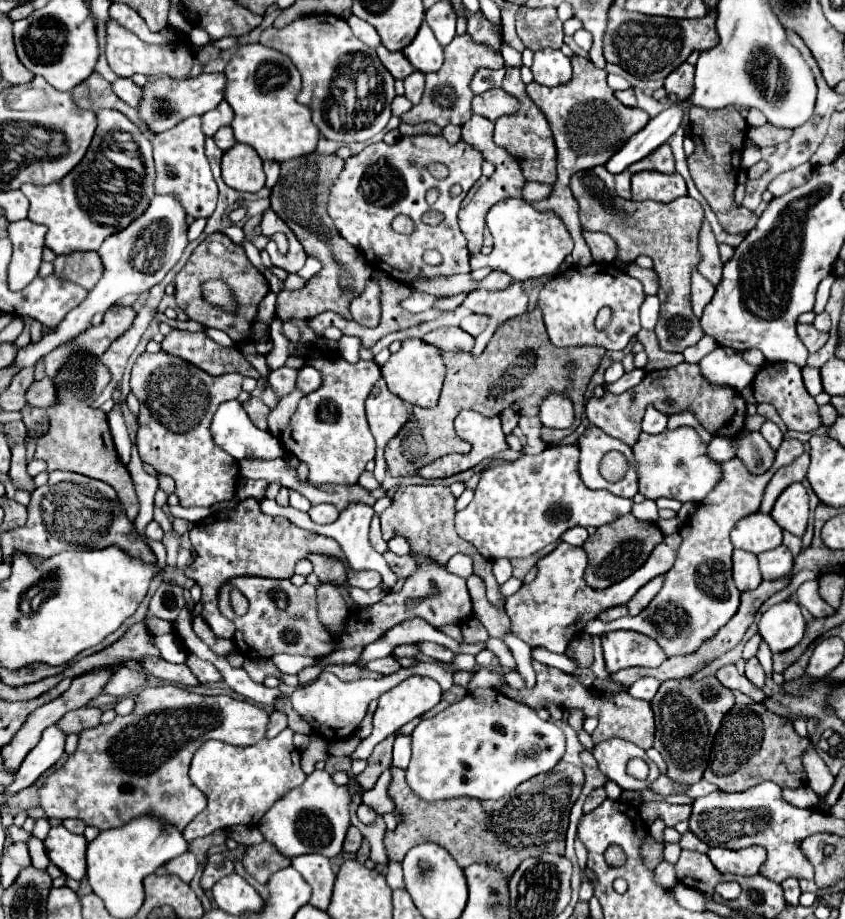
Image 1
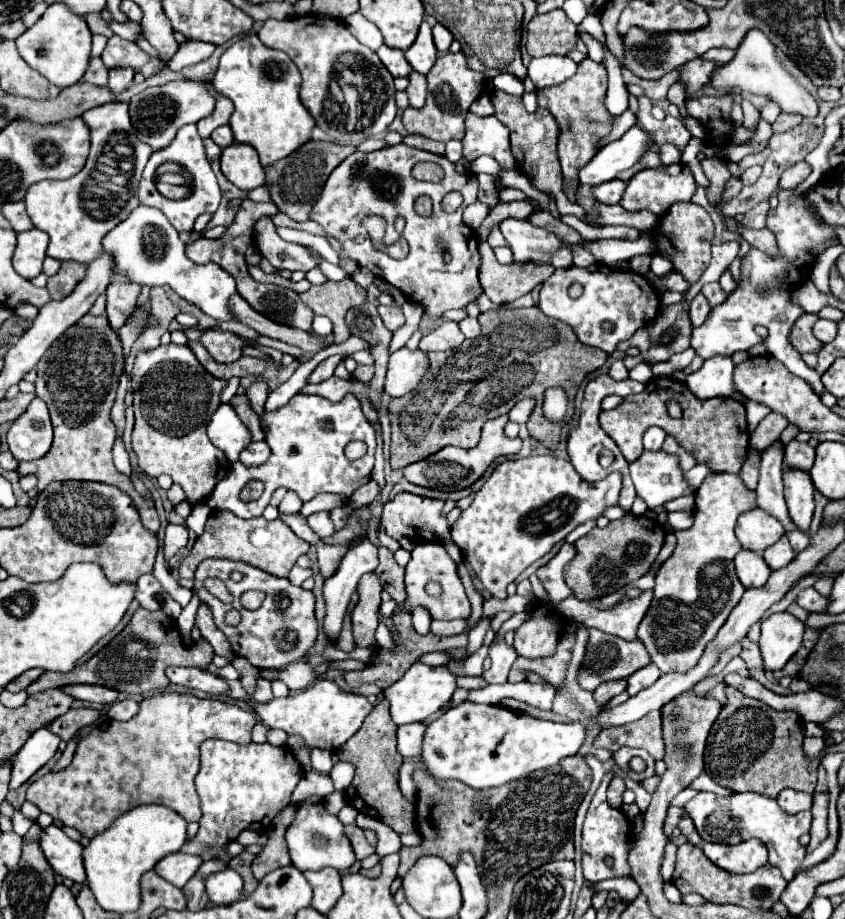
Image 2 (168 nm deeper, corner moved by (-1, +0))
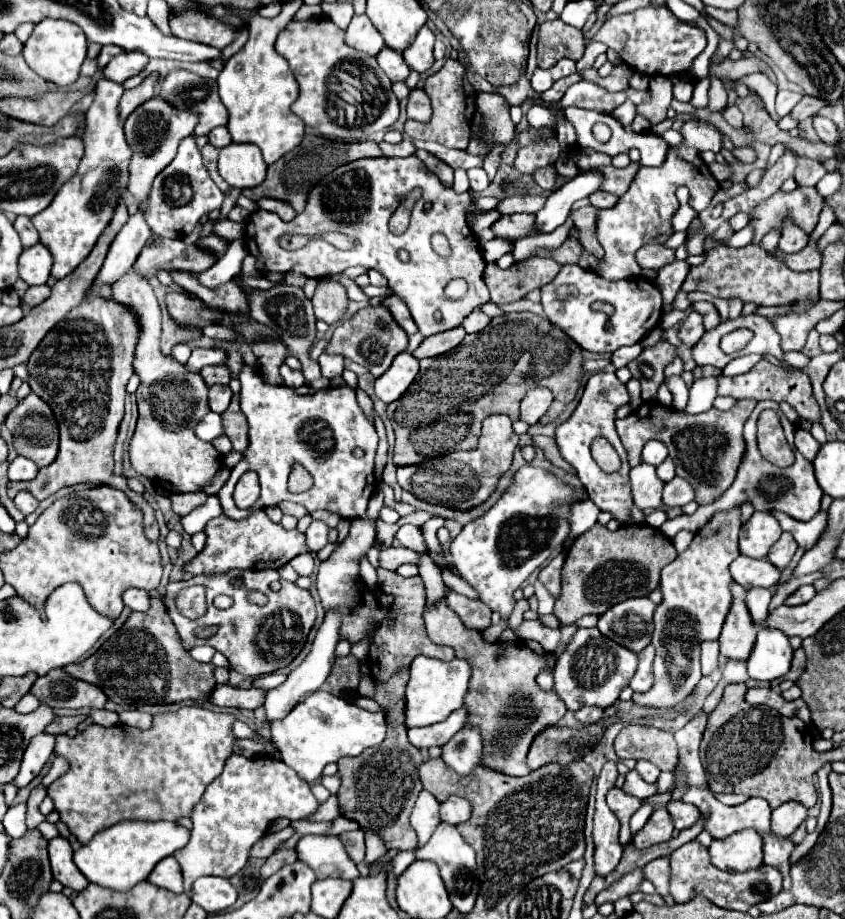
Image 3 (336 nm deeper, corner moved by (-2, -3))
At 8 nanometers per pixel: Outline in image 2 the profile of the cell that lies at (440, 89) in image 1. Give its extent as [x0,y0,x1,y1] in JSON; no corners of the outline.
[402,51,486,143]

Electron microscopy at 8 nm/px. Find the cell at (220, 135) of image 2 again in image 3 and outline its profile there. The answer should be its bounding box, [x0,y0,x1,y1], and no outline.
[207,126,231,148]

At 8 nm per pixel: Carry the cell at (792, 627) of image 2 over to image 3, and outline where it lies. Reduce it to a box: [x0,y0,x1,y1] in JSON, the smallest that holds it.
[747,630,793,682]

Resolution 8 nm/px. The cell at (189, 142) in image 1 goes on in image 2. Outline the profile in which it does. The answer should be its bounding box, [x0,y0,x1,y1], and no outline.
[138,125,220,231]

